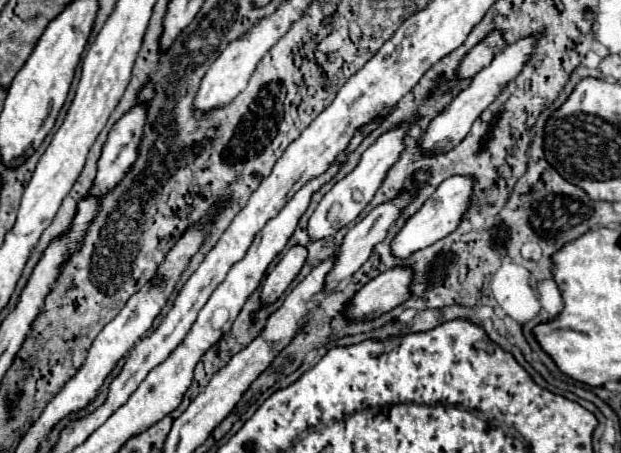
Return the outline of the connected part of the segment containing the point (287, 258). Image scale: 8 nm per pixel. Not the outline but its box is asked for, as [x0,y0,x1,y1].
[262,244,308,304]

